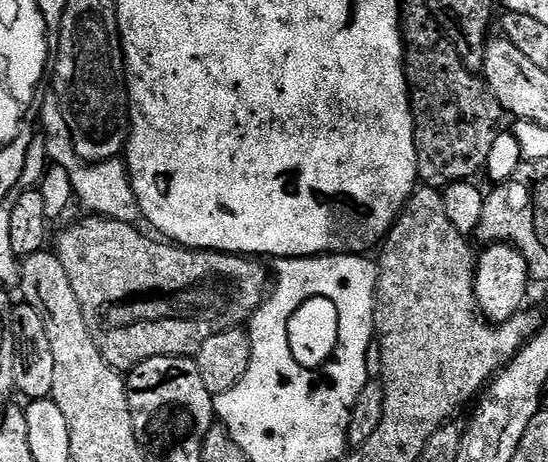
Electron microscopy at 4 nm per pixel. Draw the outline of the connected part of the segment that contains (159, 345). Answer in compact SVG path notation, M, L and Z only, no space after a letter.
M84 215L81 221L73 223L69 229L60 233L56 241L54 252L56 257L66 267L66 275L70 278L70 287L74 287L74 295L78 295L78 303L82 303L82 315L86 315L86 327L98 347L102 351L102 359L111 369L117 371L131 371L138 363L155 357L192 357L200 350L202 343L210 339L210 335L218 335L227 329L241 328L245 323L252 320L252 316L258 312L266 294L270 289L270 273L259 265L259 260L248 255L237 255L234 253L213 253L211 249L186 249L182 245L169 243L164 239L157 239L155 236L147 237L131 221L119 221L99 215Z

